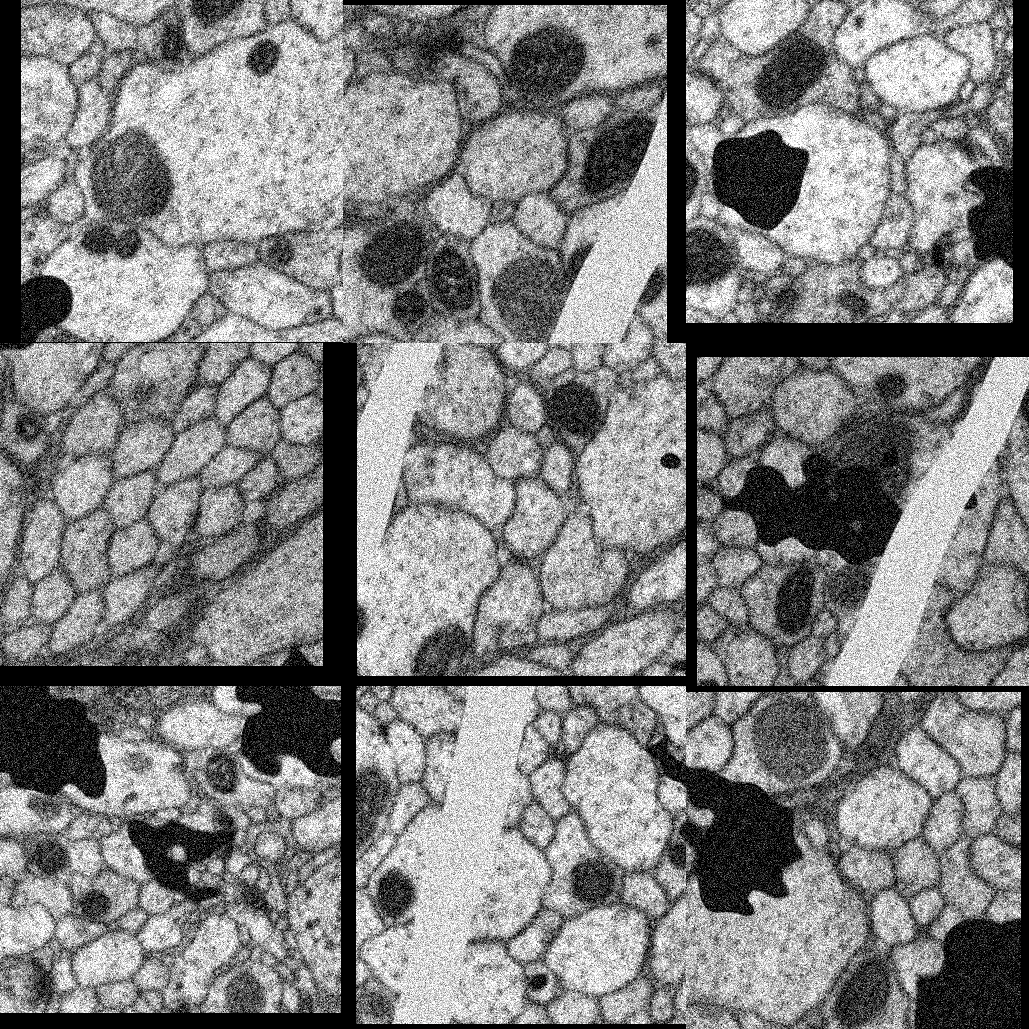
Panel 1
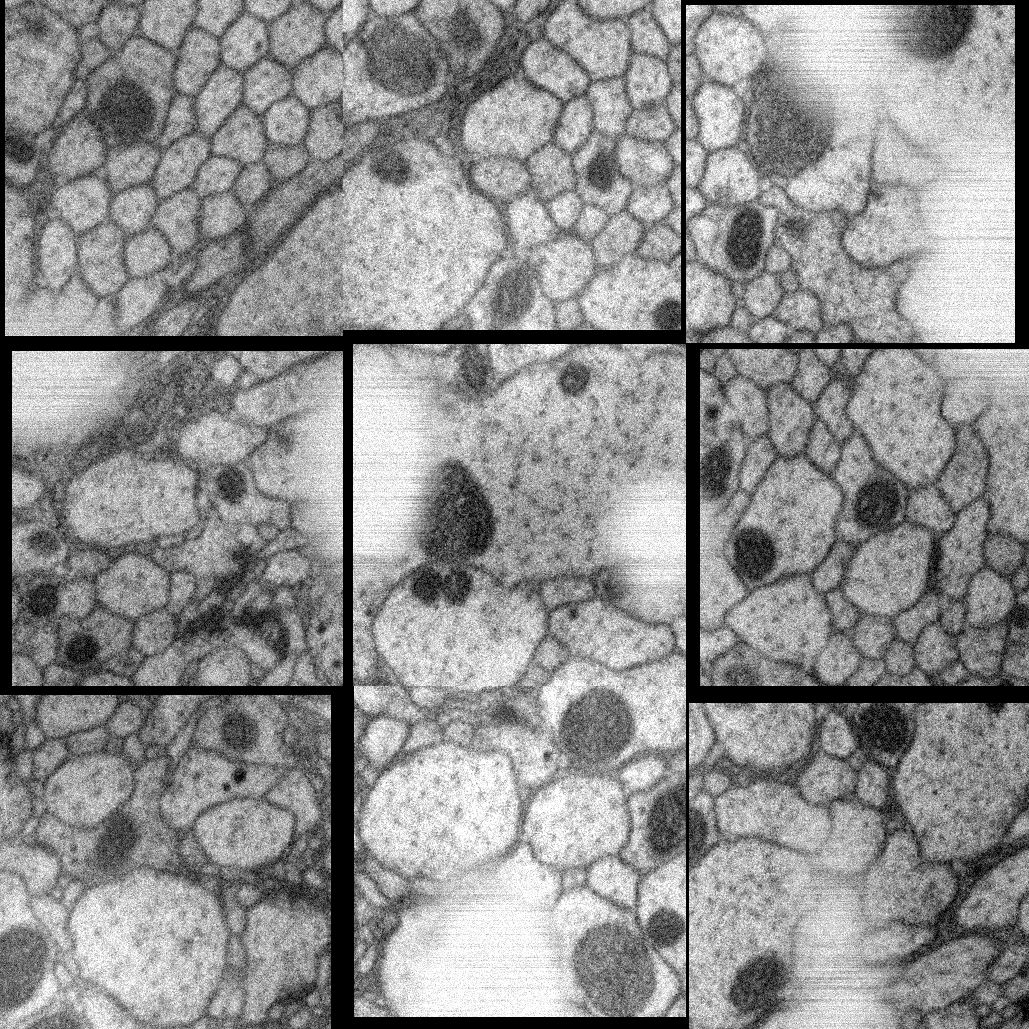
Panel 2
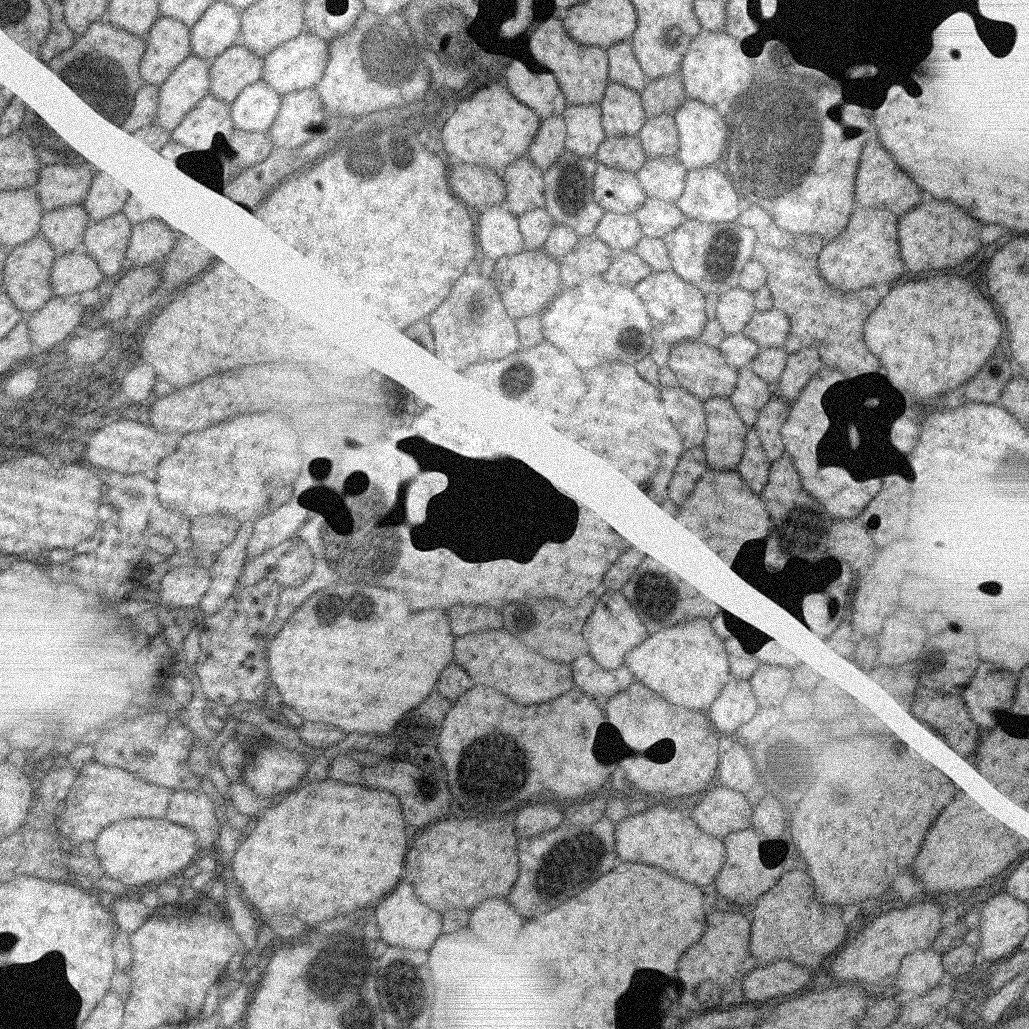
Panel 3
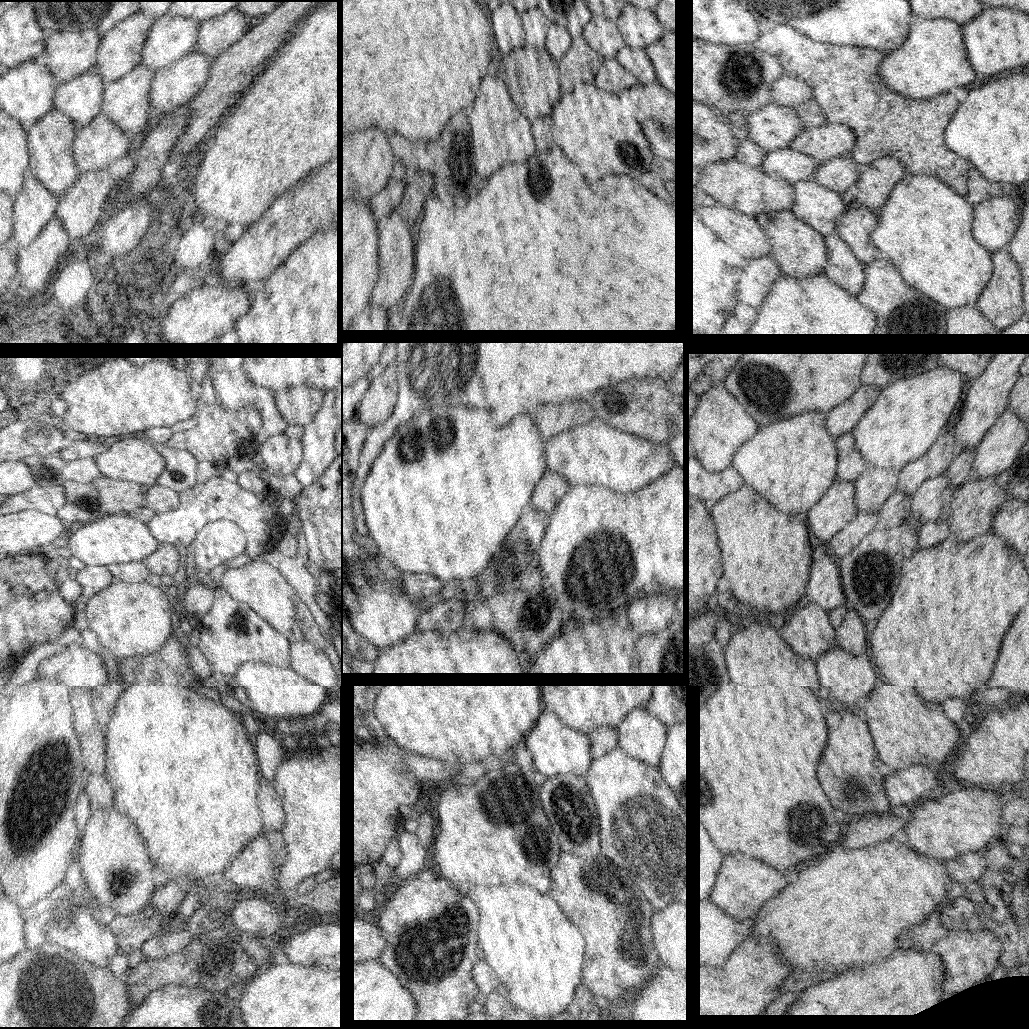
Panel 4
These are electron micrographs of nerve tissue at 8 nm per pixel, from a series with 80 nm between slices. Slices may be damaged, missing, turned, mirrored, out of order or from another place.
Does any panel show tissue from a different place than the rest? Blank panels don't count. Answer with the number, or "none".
none

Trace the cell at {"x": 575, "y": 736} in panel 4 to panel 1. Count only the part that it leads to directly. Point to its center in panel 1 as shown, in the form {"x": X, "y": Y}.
{"x": 465, "y": 216}

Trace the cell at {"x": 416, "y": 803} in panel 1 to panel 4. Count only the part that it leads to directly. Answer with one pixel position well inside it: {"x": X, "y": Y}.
{"x": 763, "y": 271}

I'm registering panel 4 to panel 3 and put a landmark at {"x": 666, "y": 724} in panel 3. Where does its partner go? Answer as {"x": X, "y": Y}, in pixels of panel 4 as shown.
{"x": 766, "y": 533}

